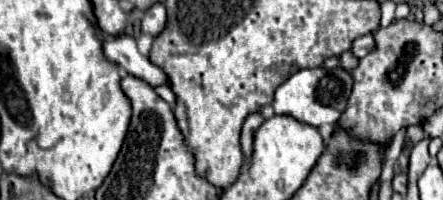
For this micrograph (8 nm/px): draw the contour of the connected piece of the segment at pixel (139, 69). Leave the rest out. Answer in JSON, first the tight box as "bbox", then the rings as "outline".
{"bbox":[104,34,168,86],"outline":[[[120,34],[120,36],[106,36],[104,44],[104,56],[114,62],[116,66],[120,66],[126,74],[132,74],[140,80],[144,80],[150,86],[160,86],[160,84],[168,84],[166,74],[154,66],[146,56],[142,56],[136,48],[136,40]]]}

